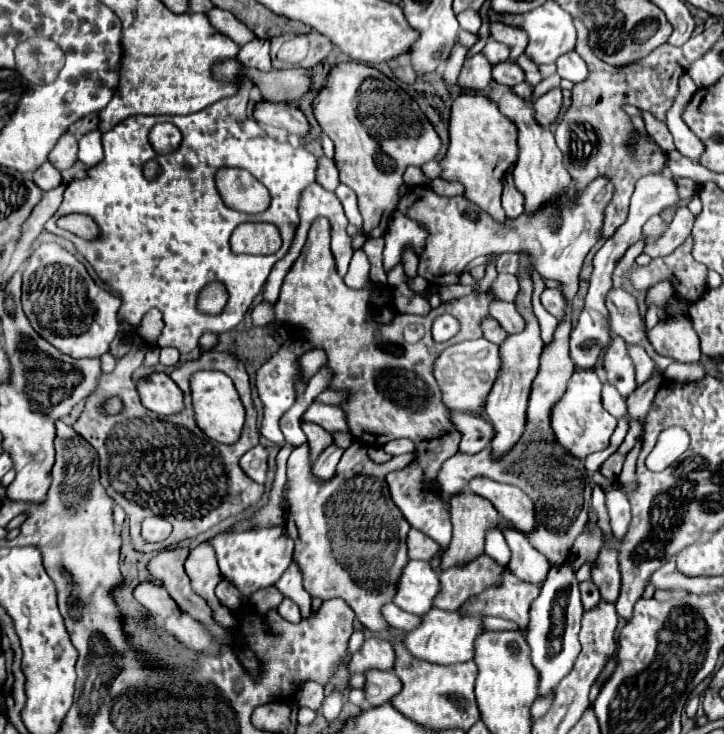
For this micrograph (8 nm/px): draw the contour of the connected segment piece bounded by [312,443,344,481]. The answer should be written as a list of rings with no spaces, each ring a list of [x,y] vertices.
[[[332,443],[332,445],[318,457],[318,461],[314,463],[314,467],[312,467],[314,477],[324,479],[324,481],[332,479],[332,475],[336,475],[336,465],[338,465],[342,453],[344,453],[344,451],[338,449],[338,447]]]

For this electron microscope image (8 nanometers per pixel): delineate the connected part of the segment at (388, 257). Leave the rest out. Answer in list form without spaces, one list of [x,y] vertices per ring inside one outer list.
[[[396,209],[384,235],[386,247],[383,251],[383,266],[386,273],[402,263],[402,253],[406,247],[412,247],[414,253],[420,255],[424,251],[426,239],[428,239],[426,227]]]

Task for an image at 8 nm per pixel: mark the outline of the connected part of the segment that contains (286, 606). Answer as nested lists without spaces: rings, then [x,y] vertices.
[[[284,599],[278,607],[278,615],[290,623],[298,623],[302,617],[300,617],[300,609],[298,605],[292,601],[292,599]]]

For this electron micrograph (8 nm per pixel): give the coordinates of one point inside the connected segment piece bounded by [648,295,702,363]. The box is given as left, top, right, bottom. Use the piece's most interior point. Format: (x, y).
(676, 338)

